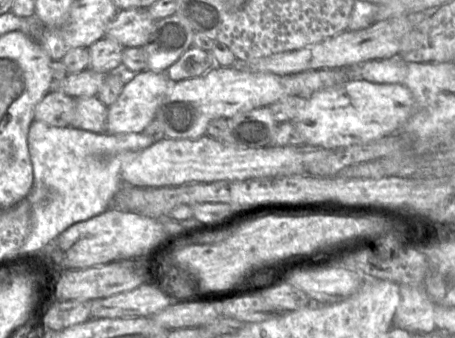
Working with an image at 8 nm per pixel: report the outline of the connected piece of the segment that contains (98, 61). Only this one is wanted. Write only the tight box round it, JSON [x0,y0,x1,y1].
[88,38,125,73]

